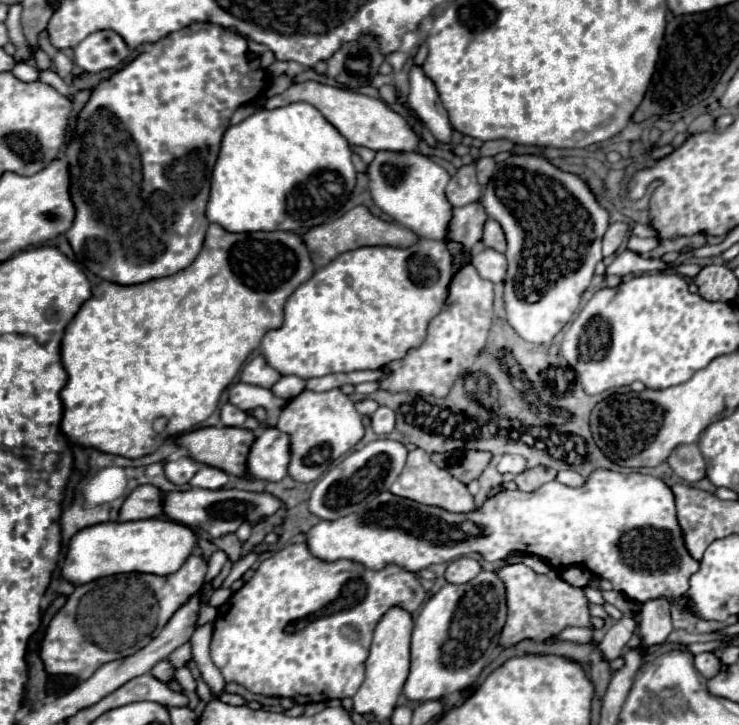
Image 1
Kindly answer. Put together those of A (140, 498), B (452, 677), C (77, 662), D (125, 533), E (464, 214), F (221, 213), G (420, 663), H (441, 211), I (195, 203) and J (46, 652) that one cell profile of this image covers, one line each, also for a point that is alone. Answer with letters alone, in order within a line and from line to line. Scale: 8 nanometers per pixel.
A
B G
C J
D
E
F
H
I

